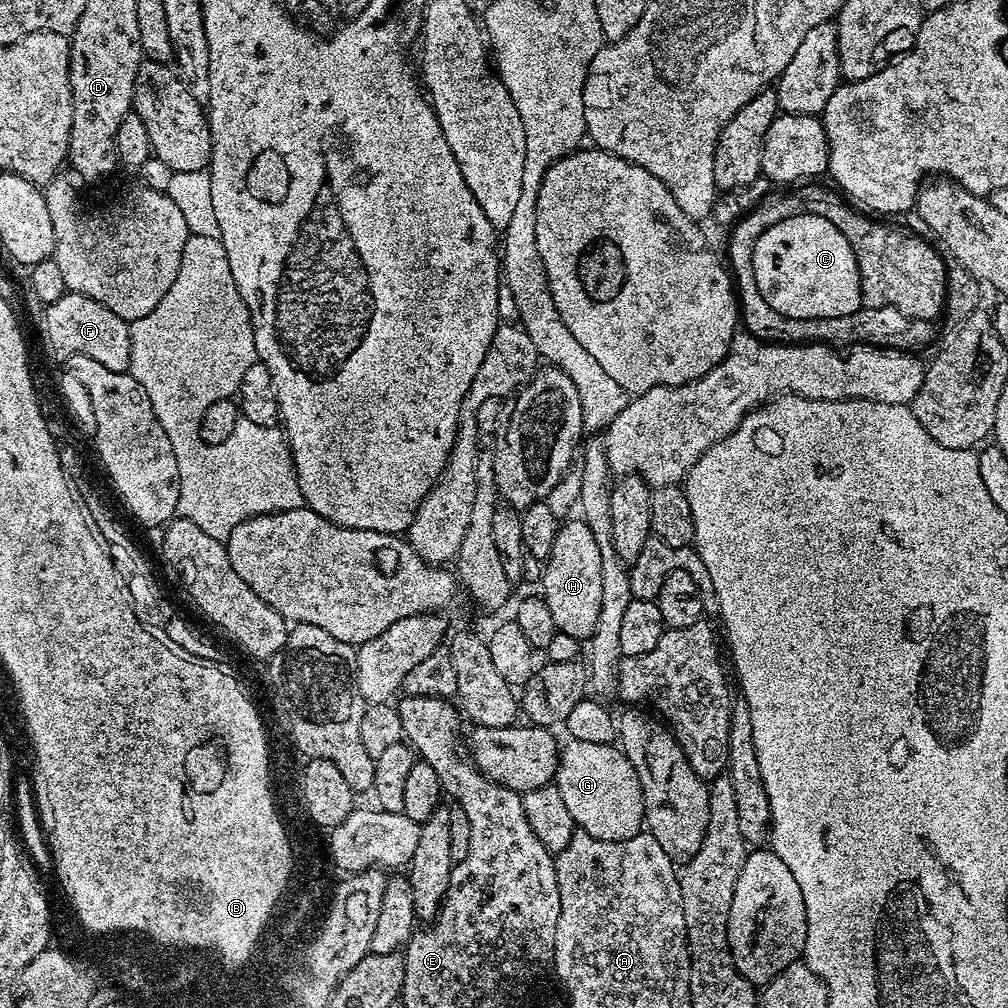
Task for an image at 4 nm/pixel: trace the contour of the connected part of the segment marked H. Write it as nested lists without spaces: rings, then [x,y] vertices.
[[[572,518],[561,523],[554,538],[554,550],[550,550],[548,559],[543,561],[543,586],[542,595],[546,606],[550,606],[557,632],[570,634],[570,638],[581,642],[591,638],[594,626],[598,626],[598,610],[602,610],[602,554],[598,554],[598,542],[594,542],[594,534],[590,534],[590,526],[586,526],[583,519]]]

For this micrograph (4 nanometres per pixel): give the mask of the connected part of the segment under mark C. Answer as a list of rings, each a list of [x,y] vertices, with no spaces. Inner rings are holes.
[[[802,214],[770,226],[770,230],[763,232],[752,247],[751,267],[762,298],[766,298],[778,314],[786,314],[790,318],[842,318],[859,312],[862,307],[854,250],[850,250],[850,242],[842,238],[842,230],[838,230],[834,222],[826,222],[826,218]]]

